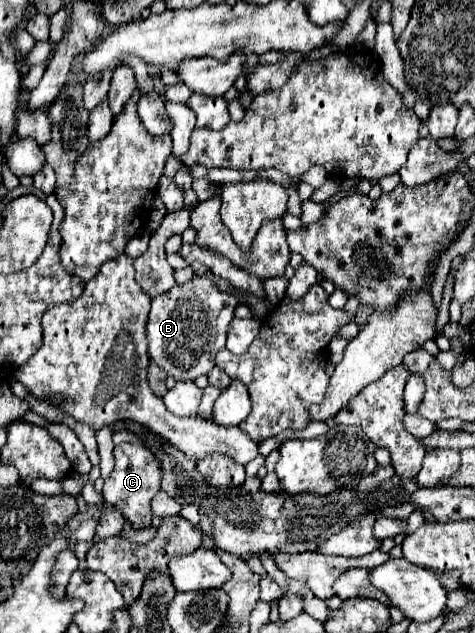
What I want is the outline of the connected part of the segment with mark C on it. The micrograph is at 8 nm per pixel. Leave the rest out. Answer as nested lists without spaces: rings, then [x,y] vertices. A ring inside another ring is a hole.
[[[120,430],[114,434],[114,458],[116,466],[110,474],[110,478],[104,482],[104,500],[114,504],[130,522],[136,530],[148,528],[152,524],[152,510],[150,510],[150,500],[156,492],[160,492],[160,482],[162,482],[162,464],[156,460],[152,450],[146,446],[146,442],[132,432]]]

